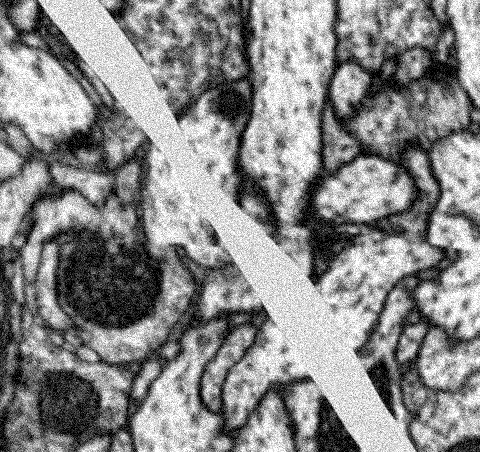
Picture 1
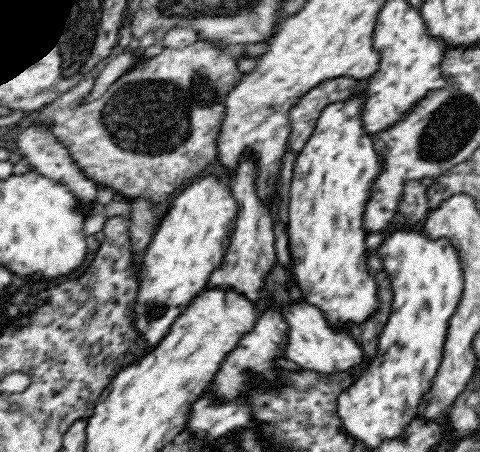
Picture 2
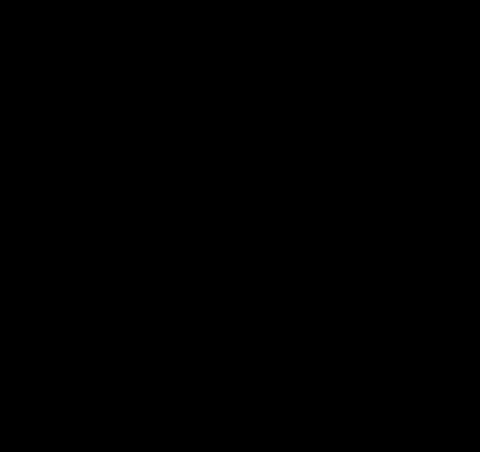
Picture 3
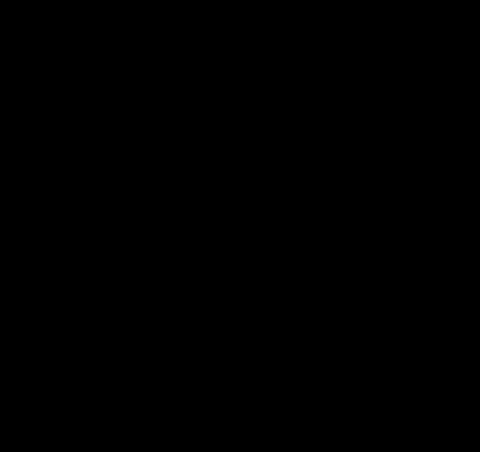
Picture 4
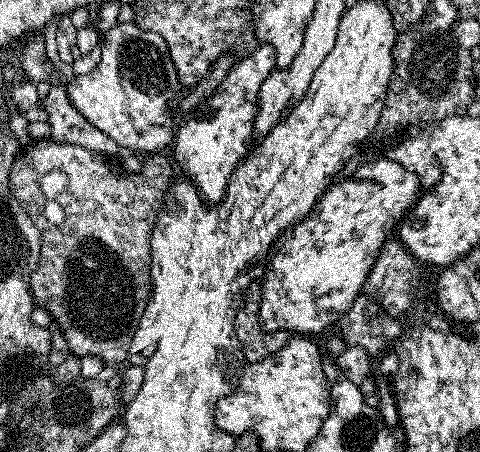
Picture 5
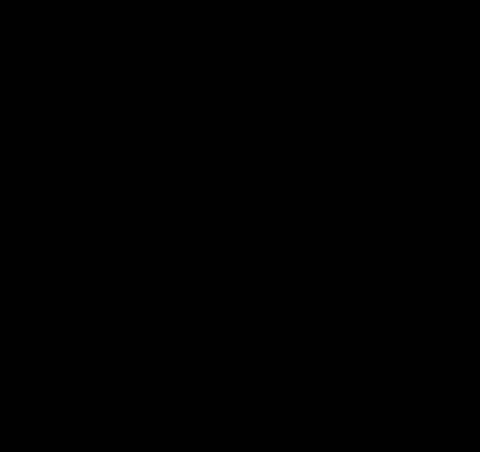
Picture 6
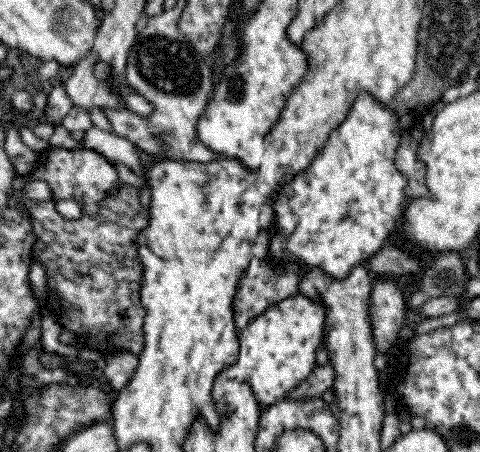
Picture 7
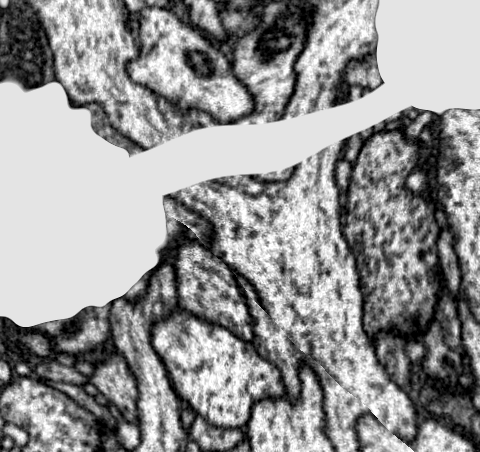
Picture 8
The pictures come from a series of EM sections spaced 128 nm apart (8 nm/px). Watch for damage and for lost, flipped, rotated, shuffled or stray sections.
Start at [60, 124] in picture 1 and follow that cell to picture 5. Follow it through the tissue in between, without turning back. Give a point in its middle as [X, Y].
[126, 97]

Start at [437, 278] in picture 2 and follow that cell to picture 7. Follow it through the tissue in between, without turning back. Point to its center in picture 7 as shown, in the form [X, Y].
[475, 151]

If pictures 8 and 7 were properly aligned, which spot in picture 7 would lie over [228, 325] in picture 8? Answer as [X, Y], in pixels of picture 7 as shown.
[263, 298]

